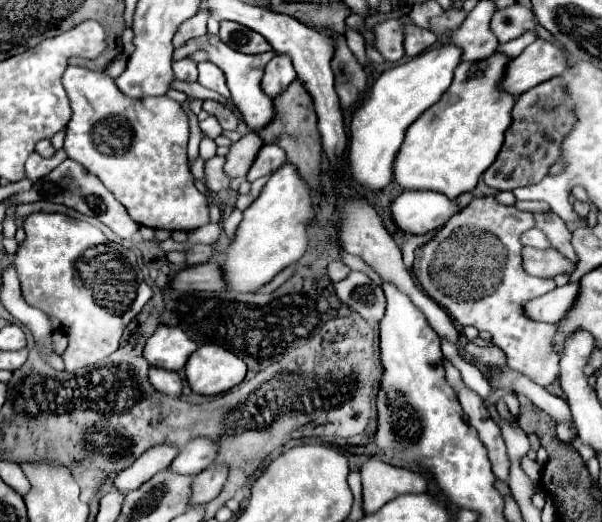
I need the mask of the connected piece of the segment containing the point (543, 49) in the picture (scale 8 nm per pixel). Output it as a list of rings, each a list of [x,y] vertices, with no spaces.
[[[537,39],[519,57],[507,63],[503,79],[499,81],[499,91],[519,97],[523,91],[529,91],[535,85],[561,75],[567,69],[565,57],[565,49]]]

